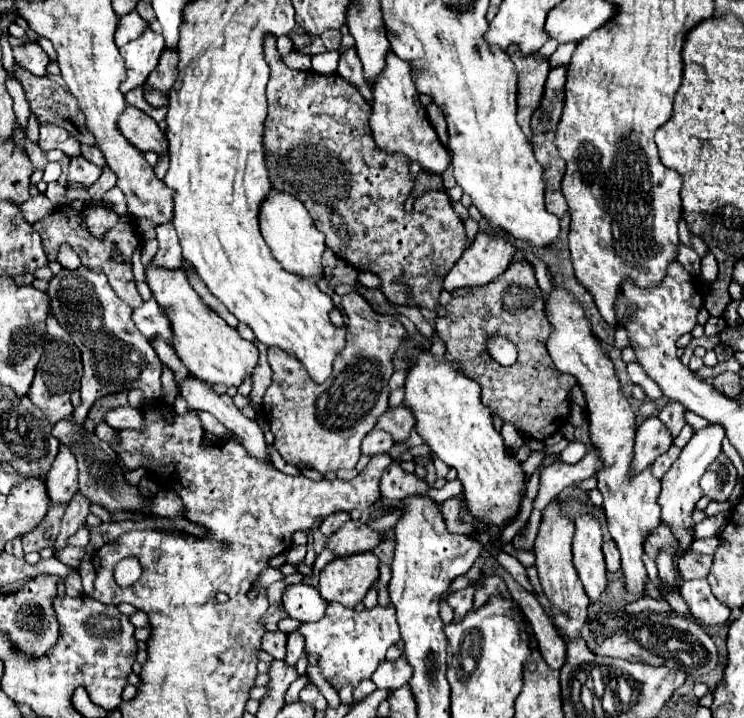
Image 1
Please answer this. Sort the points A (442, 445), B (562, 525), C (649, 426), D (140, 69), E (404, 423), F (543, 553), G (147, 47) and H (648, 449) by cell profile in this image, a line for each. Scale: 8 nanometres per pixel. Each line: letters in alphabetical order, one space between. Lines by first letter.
A
B F
C H
D G
E

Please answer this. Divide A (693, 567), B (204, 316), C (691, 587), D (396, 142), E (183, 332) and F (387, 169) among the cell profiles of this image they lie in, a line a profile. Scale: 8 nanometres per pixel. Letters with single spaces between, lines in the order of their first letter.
A
B E
C
D
F

